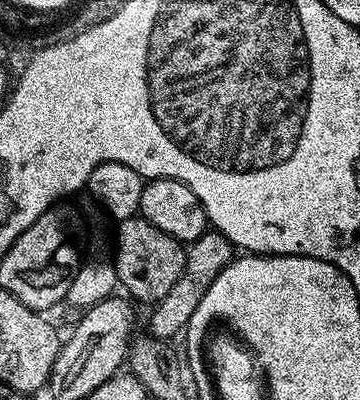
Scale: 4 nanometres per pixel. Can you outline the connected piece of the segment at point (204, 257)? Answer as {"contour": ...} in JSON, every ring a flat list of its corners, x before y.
{"contour":[[208,229,204,231,200,239,195,240,186,248,187,264,177,277,177,285,165,293,158,303,154,304,151,315,151,328,149,334,152,339,160,341,171,341,174,335,182,336,189,325,189,317,193,317,197,305,201,305,201,297,205,297,205,289,213,285,215,278,230,265,233,258,233,248,231,242,223,236,220,231]]}

